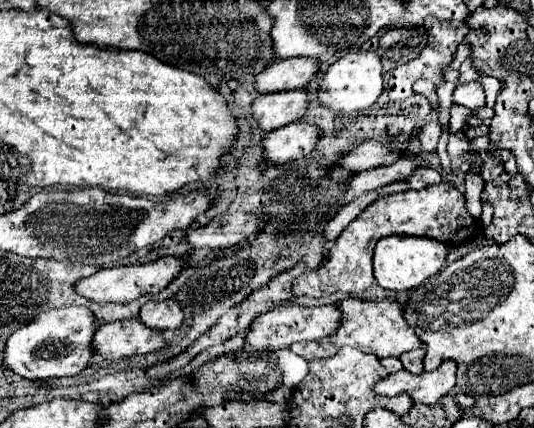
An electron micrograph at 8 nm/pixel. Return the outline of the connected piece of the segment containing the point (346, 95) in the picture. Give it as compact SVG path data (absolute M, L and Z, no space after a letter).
M350 53L324 71L324 89L320 87L316 95L320 105L332 113L356 113L372 107L382 89L384 81L380 57L374 53Z

